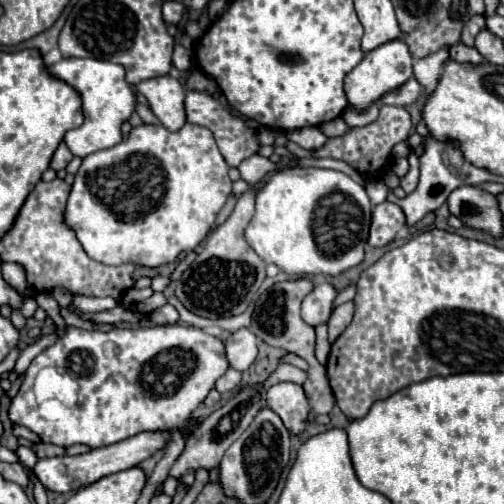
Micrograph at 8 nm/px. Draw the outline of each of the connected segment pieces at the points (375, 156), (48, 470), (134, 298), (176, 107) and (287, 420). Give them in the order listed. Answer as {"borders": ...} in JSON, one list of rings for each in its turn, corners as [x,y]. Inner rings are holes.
{"borders":[[[[380,106],[380,116],[376,122],[364,126],[364,128],[350,128],[348,134],[338,136],[338,138],[330,138],[326,146],[322,146],[320,150],[314,150],[314,154],[318,158],[336,158],[336,160],[344,160],[348,162],[352,168],[356,168],[364,178],[374,178],[378,170],[382,170],[384,166],[390,164],[390,150],[394,144],[404,142],[408,138],[408,132],[412,128],[412,120],[410,114],[402,108],[402,106]]],[[[156,430],[156,432],[140,432],[132,438],[126,438],[122,442],[116,442],[112,446],[102,446],[96,450],[90,450],[86,454],[80,456],[62,456],[62,458],[42,458],[38,460],[34,472],[40,478],[40,482],[54,492],[76,492],[82,486],[90,486],[92,482],[108,476],[108,474],[116,474],[122,470],[128,470],[132,466],[136,466],[138,462],[150,458],[152,454],[156,454],[158,450],[162,450],[168,442],[170,442],[172,430]]],[[[144,288],[144,290],[131,289],[117,299],[117,303],[124,306],[130,306],[131,304],[136,304],[140,301],[146,300],[150,294],[152,294],[150,288]]],[[[158,76],[140,82],[136,88],[144,94],[144,98],[150,104],[150,110],[168,130],[174,132],[184,126],[184,88],[176,78]]],[[[280,382],[266,392],[266,406],[280,416],[292,436],[302,436],[310,416],[310,402],[300,384]]]]}

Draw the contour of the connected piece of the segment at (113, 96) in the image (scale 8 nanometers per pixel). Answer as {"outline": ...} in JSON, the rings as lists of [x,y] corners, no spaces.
{"outline":[[[62,58],[60,62],[48,66],[48,72],[54,78],[72,86],[82,98],[84,124],[74,130],[68,130],[64,136],[64,142],[74,156],[84,158],[92,152],[110,148],[122,140],[120,126],[134,112],[136,98],[128,82],[124,80],[124,68],[120,64],[112,64],[106,60],[96,60],[96,58]]]}

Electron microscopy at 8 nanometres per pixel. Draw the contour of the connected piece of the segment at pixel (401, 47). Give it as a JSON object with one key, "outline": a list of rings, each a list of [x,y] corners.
{"outline":[[[392,40],[388,44],[382,44],[376,50],[368,52],[362,58],[362,62],[348,72],[344,80],[348,108],[352,108],[354,112],[364,112],[370,104],[376,104],[384,94],[400,88],[410,78],[412,78],[412,56],[408,52],[408,46],[402,40]]]}

